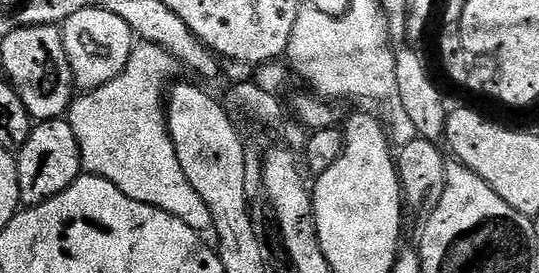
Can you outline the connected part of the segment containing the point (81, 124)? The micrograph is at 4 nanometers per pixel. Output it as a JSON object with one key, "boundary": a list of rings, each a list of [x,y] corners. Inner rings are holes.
{"boundary":[[[139,41],[116,80],[108,80],[108,84],[75,97],[68,121],[72,132],[76,132],[76,144],[80,144],[85,173],[116,184],[124,196],[140,200],[140,204],[160,208],[176,216],[176,220],[184,220],[188,228],[206,232],[214,225],[212,212],[208,212],[208,204],[200,200],[196,188],[188,184],[170,138],[170,127],[166,125],[164,91],[174,68],[176,61],[168,51],[151,42]]]}

